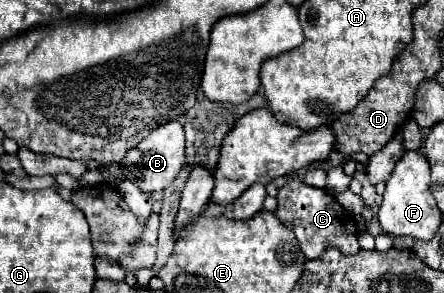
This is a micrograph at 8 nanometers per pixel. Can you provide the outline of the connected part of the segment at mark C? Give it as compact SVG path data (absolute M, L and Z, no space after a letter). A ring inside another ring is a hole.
M291 180L291 184L283 186L277 194L277 210L275 216L285 224L291 226L297 242L307 258L319 258L323 252L323 246L327 242L335 244L343 254L359 252L359 228L357 222L345 212L345 208L337 202L335 196L321 188L311 188L303 184L301 180Z

